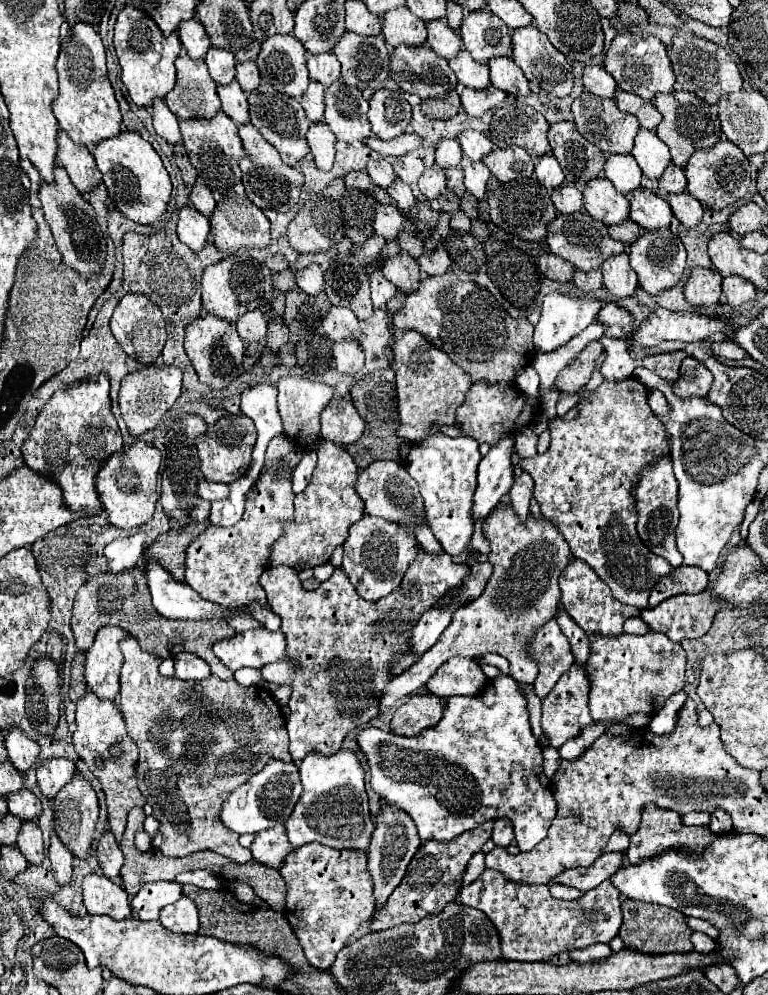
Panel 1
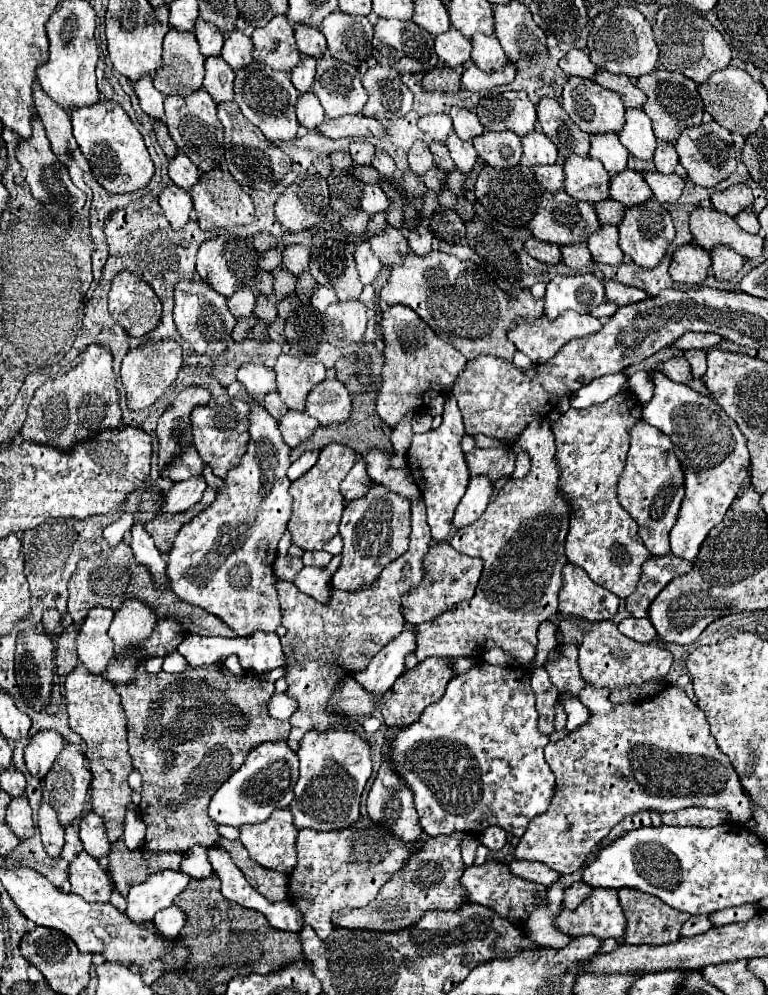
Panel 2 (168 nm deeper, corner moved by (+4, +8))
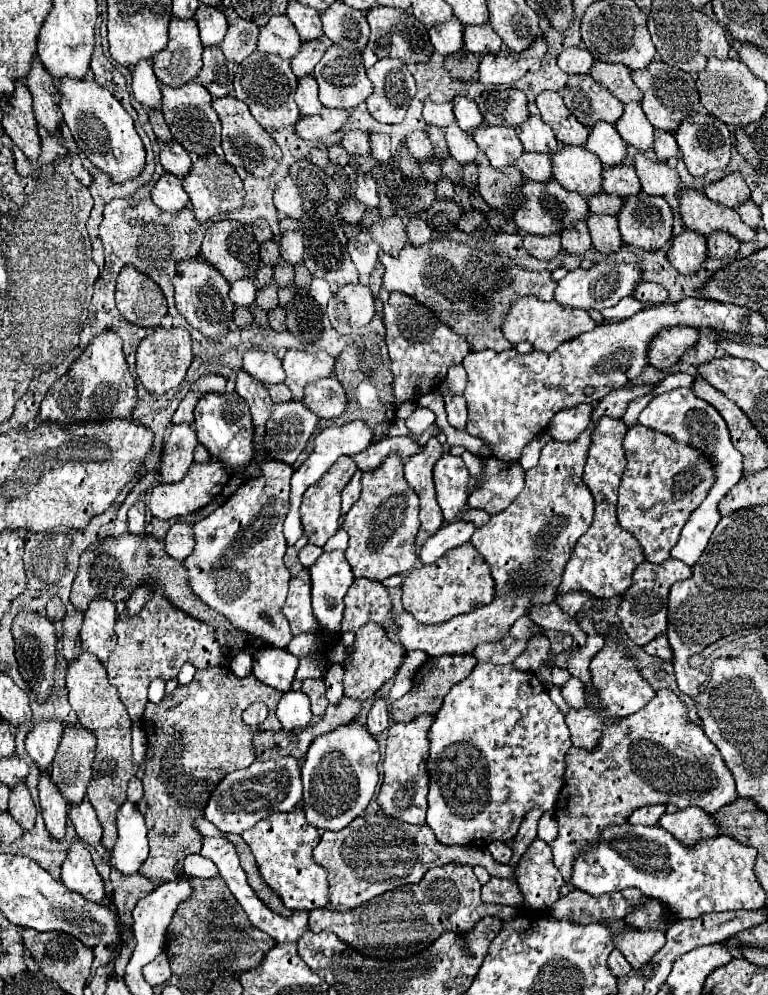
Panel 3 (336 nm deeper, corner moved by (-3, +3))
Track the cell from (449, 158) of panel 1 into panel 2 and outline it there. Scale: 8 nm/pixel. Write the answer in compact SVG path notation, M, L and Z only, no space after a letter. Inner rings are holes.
M433 113L433 115L427 115L427 117L419 119L419 129L423 133L427 133L431 139L445 143L447 135L453 131L453 125L451 125L451 117L449 115Z

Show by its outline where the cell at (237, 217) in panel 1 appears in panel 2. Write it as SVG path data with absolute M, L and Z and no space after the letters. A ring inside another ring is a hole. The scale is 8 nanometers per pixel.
M219 167L213 173L205 173L199 177L197 185L189 191L193 199L193 207L197 213L197 223L201 229L213 227L233 227L233 225L247 225L253 221L253 201L245 187L241 187L229 171L221 171Z

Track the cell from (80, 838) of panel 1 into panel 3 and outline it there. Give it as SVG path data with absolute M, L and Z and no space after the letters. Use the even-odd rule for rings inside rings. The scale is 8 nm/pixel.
M80 724L64 728L64 738L52 762L50 778L68 804L80 804L86 796L88 782L92 780L94 750L96 738L92 732L84 730Z

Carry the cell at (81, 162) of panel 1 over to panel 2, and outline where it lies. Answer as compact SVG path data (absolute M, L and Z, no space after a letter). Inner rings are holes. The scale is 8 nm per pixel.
M35 79L33 83L33 103L35 111L45 127L47 139L51 143L51 149L55 155L67 155L77 149L77 141L71 133L71 121L65 109L61 109L39 85Z

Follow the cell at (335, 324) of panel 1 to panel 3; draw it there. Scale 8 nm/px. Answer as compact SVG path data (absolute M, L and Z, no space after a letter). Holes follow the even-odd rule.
M314 278L312 284L310 284L310 296L320 304L320 308L324 310L328 300L332 298L332 290L328 286L328 282L324 282L322 278Z

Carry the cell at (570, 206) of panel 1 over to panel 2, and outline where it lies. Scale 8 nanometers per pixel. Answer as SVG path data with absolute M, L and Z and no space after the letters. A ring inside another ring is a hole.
M535 165L533 173L539 183L545 183L545 189L555 193L563 189L563 167L561 165Z

